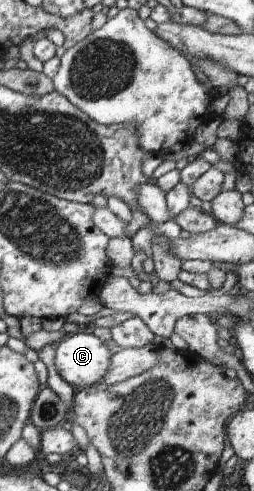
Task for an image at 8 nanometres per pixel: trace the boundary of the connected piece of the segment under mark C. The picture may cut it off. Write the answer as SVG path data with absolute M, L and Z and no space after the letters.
M89 330L58 344L54 363L61 378L79 391L97 386L106 378L112 356L109 346Z

